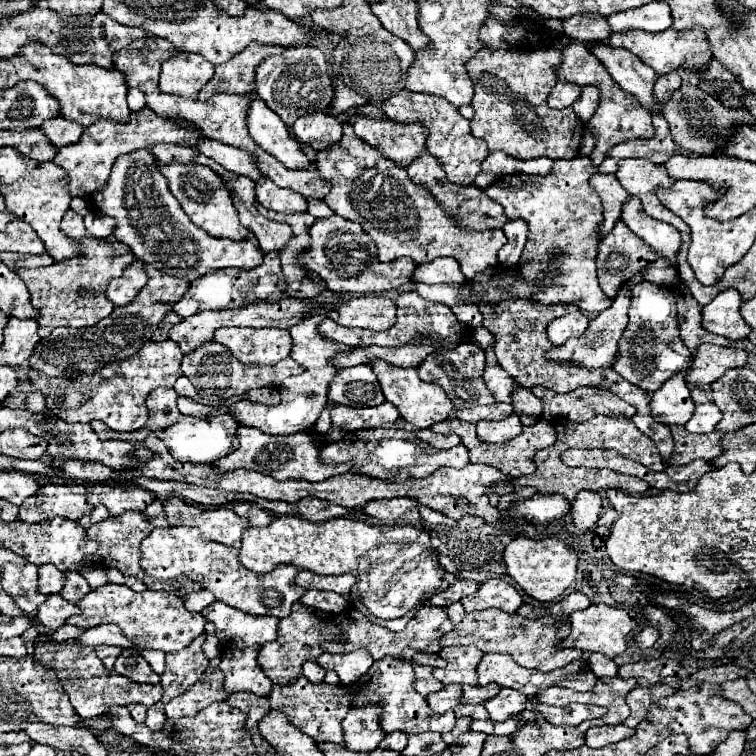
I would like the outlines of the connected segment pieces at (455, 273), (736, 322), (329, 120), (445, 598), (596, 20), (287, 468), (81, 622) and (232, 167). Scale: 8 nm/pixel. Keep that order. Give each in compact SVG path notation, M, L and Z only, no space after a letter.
M436 258L436 262L418 266L418 270L414 272L414 280L424 284L464 284L466 282L456 258Z
M736 290L720 292L710 304L702 308L702 326L708 332L720 334L728 340L748 338L752 328L740 314L742 302L744 300Z
M322 112L300 116L294 122L292 130L296 138L308 142L316 150L324 150L342 138L342 124L338 122L338 118Z
M456 580L444 592L434 594L428 602L430 604L436 604L436 606L450 606L450 604L458 602L462 596L472 594L476 590L478 590L478 584L476 582L472 582L472 580Z
M576 14L564 20L564 32L580 42L606 40L612 30L608 30L608 22L600 14Z
M240 426L238 428L238 440L240 440L240 448L234 450L232 454L220 458L220 462L214 464L220 472L228 472L228 470L234 470L234 468L248 468L248 470L268 474L276 480L302 478L302 480L308 480L308 482L322 482L330 476L352 472L352 462L324 464L320 460L320 452L326 446L326 442L314 440L314 436L310 432L300 432L300 434L290 434L290 436L276 438L276 436L270 436L270 434L264 434L256 428Z
M104 584L88 592L78 602L78 608L82 610L82 614L72 616L68 624L80 628L92 628L98 624L116 624L120 626L122 634L130 638L140 650L162 650L164 653L182 650L196 636L204 634L204 626L206 626L206 618L202 614L188 612L184 600L166 590L134 592L128 586Z
M202 134L202 138L198 140L198 150L200 150L204 156L216 160L216 162L218 162L220 166L224 166L226 170L234 172L234 174L244 174L244 176L248 176L248 178L252 178L252 180L260 178L260 170L258 170L258 166L256 166L256 160L254 160L248 152L244 152L244 150L240 150L240 148L226 146L226 144L216 142L216 140L210 140L210 138L206 138L206 136Z

